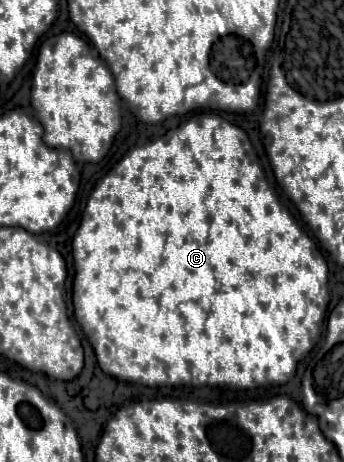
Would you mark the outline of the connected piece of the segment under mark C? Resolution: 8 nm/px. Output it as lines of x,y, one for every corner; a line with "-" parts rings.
206,112
206,114
196,114
192,116
190,120
182,122
176,130
172,130
168,134
168,138
158,138
147,142
144,145
137,145
131,148
112,172
108,172
102,180
96,184
96,190
92,192
90,200
86,202
86,208
84,208
84,214
82,214
82,222
74,234
74,240
72,240
72,254
74,254
74,268
76,268
76,274
74,274
74,294
72,294
72,304
74,304
74,318
76,322
82,326
84,334
88,336
92,348
94,348
94,354
96,354
96,360
100,364
100,368
110,374
110,376
116,376
116,378
122,378
122,380
128,380
128,382
138,382
138,384
144,384
144,386
182,386
182,384
188,384
188,386
220,386
220,384
226,384
226,386
232,386
232,388
254,388
254,386
262,386
262,384
284,384
286,380
290,380
296,372
296,364
312,350
312,346
318,342
320,338
320,322
324,318
324,312
328,308
328,266
324,257
321,255
317,246
315,245
299,226
298,222
292,218
291,214
283,207
278,199
273,187
266,182
266,176
262,172
262,166
258,162
258,156
250,144
250,138
248,134
234,126
232,122
224,120
222,116
214,114
214,112

